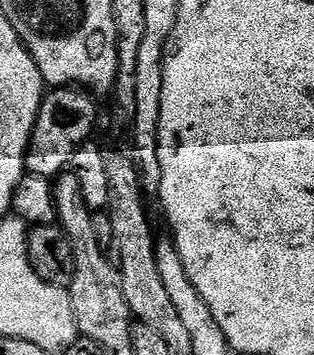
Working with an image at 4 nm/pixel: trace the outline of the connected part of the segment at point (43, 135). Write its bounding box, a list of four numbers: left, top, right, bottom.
[25,87,97,181]

